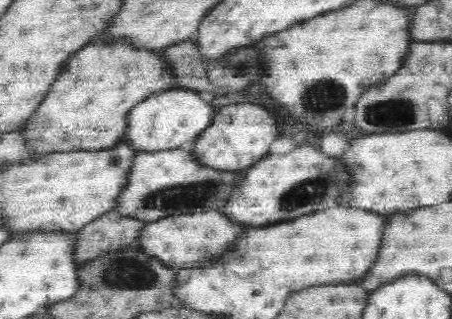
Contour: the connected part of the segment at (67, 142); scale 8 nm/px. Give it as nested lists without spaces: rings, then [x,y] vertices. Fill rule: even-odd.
[[[88,44],[78,51],[72,51],[62,61],[60,73],[50,83],[46,99],[42,97],[20,131],[24,137],[24,147],[36,155],[52,152],[103,152],[112,149],[124,131],[124,118],[130,107],[152,94],[173,89],[171,86],[172,76],[168,75],[164,64],[152,51],[132,49],[128,45]]]

